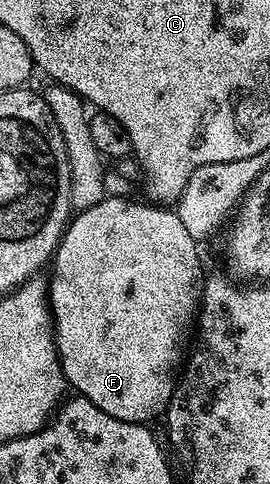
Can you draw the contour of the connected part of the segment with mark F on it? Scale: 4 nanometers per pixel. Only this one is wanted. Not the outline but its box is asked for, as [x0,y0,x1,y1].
[48,196,202,423]

